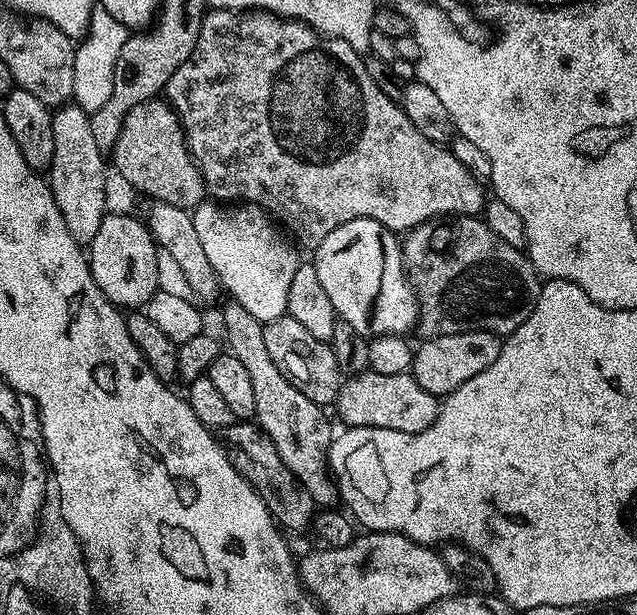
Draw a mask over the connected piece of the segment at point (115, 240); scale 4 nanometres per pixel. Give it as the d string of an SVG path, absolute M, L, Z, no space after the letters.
M114 212L103 217L101 226L97 229L97 238L93 238L89 245L91 273L97 286L101 286L101 294L105 294L109 302L123 310L139 310L159 291L159 248L151 235L151 229L140 217L138 220L135 216L122 216L121 213Z

